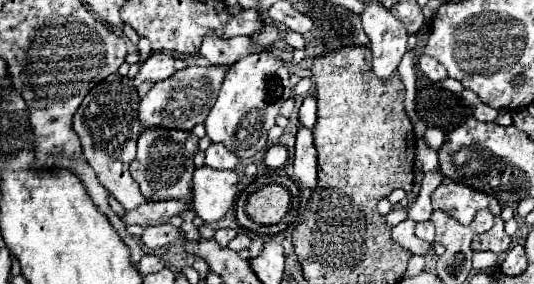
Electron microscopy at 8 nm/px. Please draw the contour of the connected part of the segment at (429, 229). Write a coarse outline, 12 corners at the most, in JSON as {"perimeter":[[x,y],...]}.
{"perimeter":[[419,222],[415,226],[415,236],[427,242],[435,240],[435,226]]}

